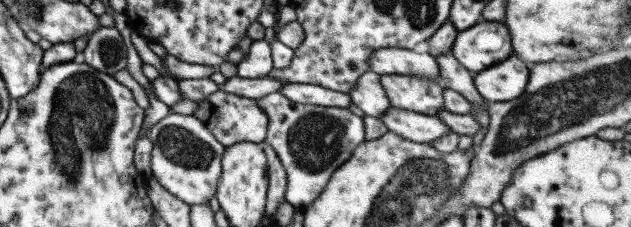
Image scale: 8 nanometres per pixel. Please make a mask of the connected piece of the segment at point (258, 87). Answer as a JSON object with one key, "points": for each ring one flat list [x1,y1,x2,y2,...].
{"points":[[269,75,255,79,234,76,223,83,223,91,247,99,258,100,271,92,280,91,285,84]]}

